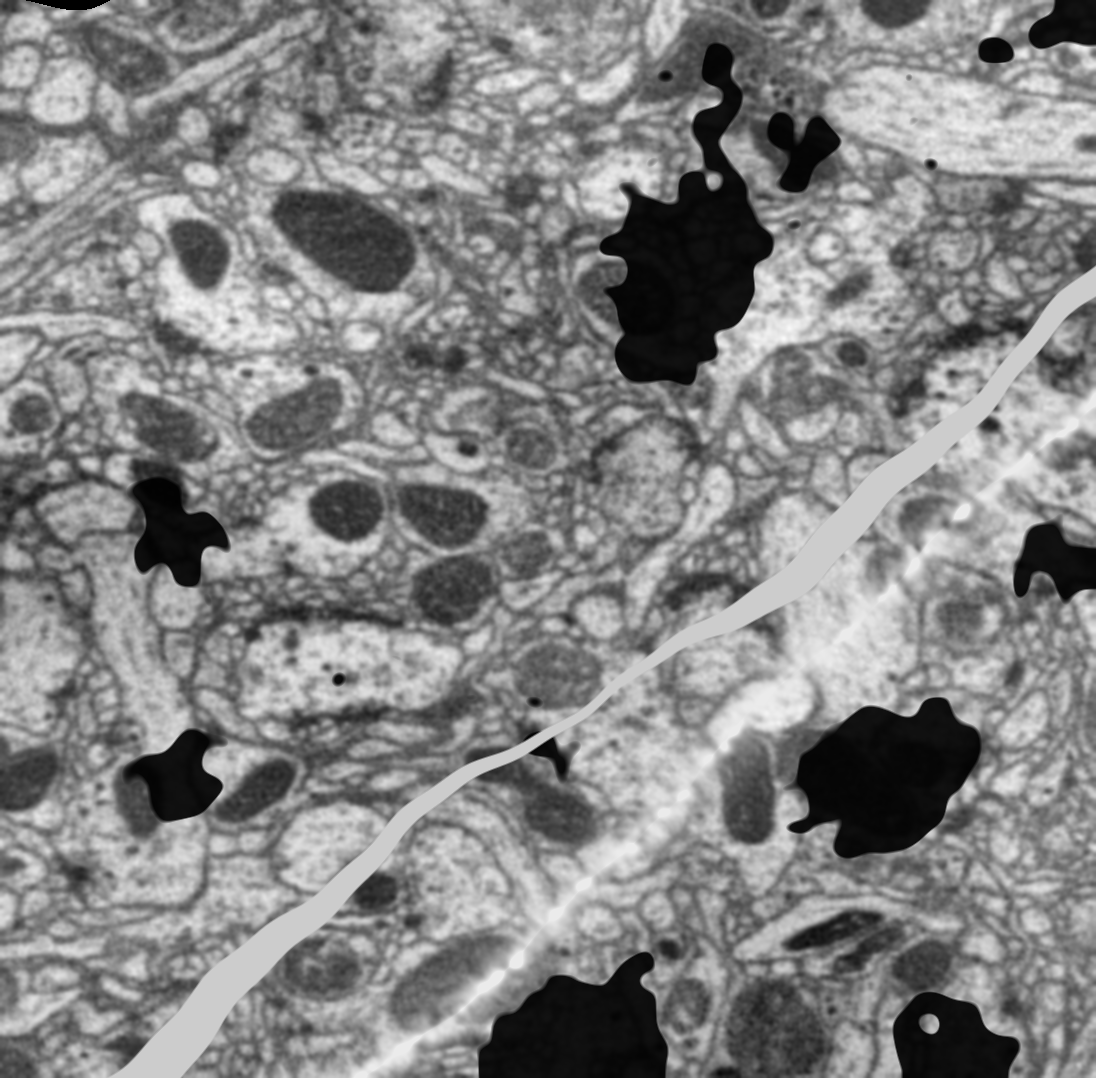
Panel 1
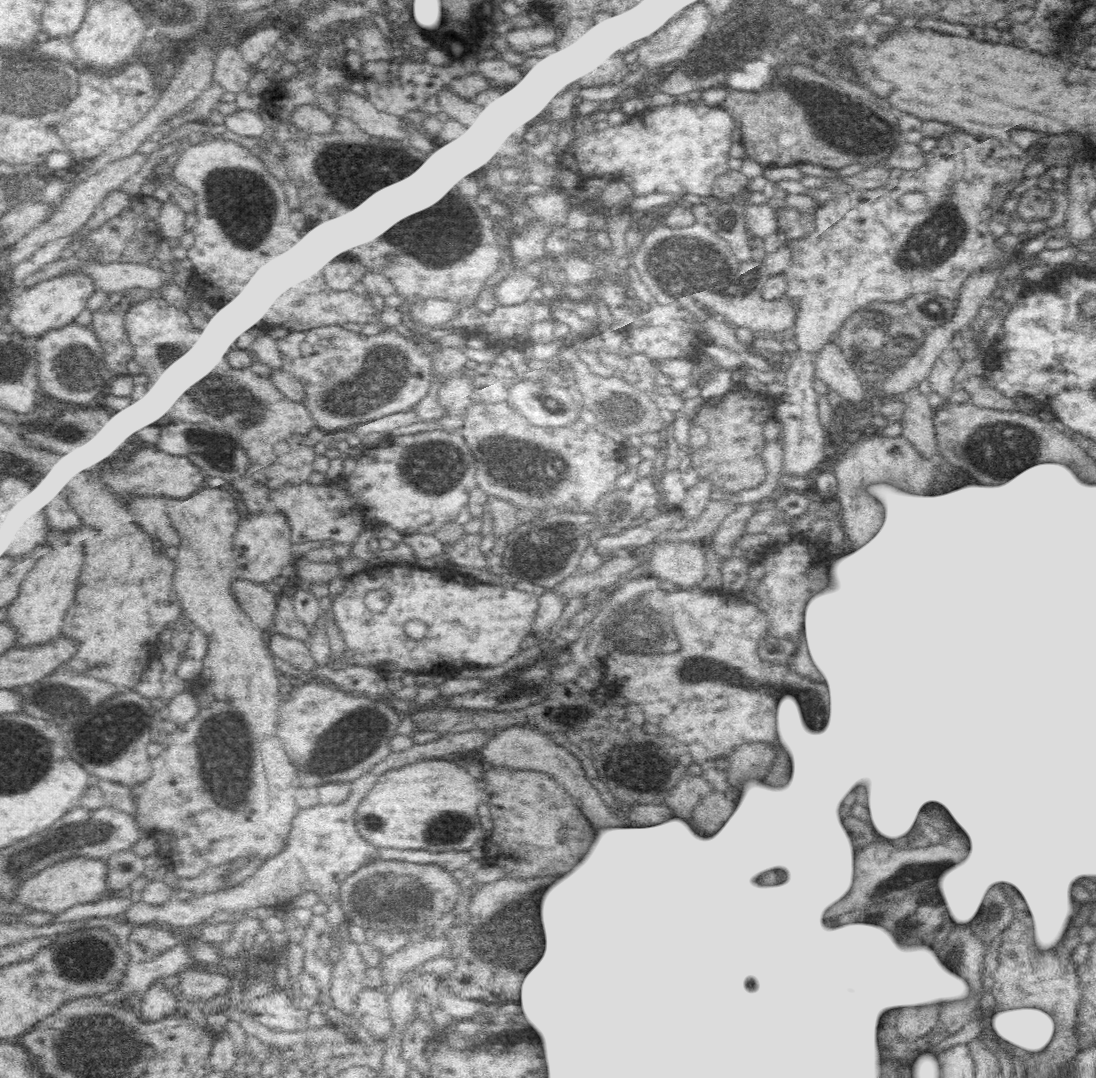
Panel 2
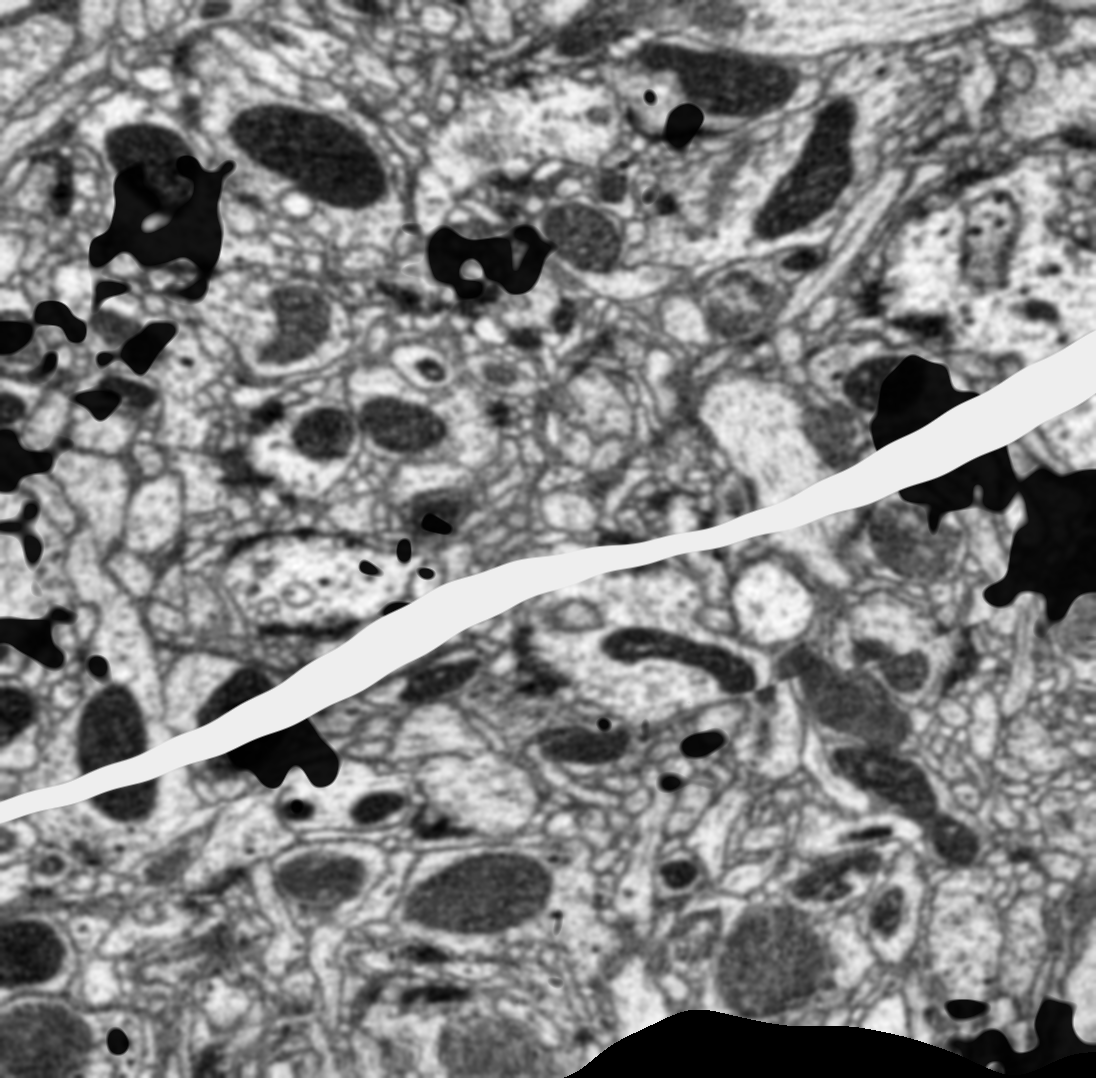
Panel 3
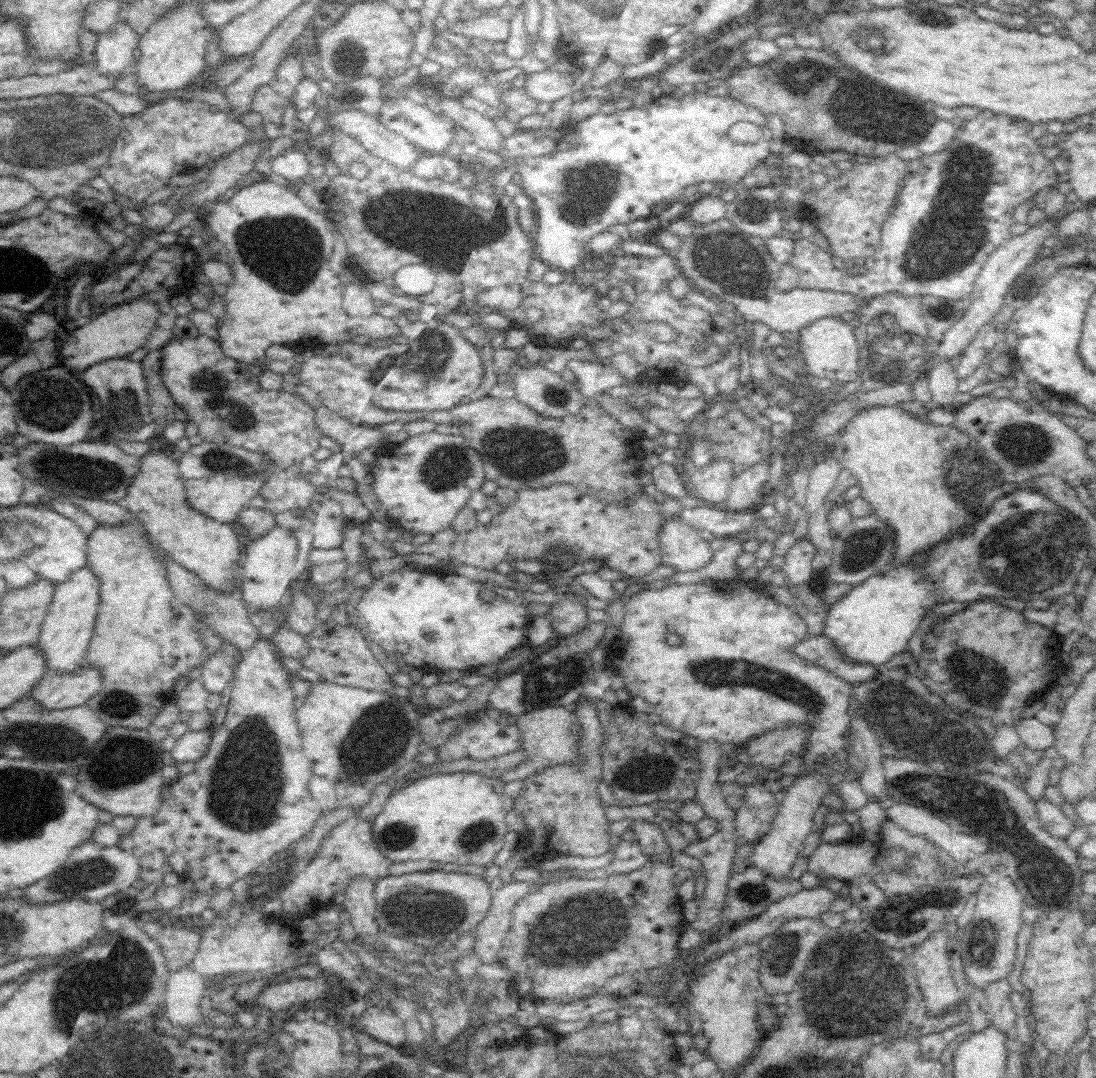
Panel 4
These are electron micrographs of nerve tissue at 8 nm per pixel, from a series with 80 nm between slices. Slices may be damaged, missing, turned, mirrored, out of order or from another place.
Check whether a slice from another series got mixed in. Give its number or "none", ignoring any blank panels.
none

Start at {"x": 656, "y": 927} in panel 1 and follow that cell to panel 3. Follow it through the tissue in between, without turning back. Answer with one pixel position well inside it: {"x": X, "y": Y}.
{"x": 694, "y": 799}

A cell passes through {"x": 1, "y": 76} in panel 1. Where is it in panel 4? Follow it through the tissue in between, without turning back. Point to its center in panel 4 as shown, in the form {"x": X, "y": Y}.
{"x": 113, "y": 53}

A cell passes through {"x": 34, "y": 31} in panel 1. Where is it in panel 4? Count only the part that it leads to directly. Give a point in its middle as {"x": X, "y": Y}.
{"x": 102, "y": 15}

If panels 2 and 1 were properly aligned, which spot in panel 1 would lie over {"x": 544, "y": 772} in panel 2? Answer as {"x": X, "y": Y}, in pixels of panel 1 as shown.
{"x": 467, "y": 828}

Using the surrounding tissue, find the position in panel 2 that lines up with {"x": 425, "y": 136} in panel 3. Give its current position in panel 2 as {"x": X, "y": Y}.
{"x": 522, "y": 186}

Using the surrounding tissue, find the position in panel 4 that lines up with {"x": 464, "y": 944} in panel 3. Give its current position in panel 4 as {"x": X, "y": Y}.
{"x": 563, "y": 986}

